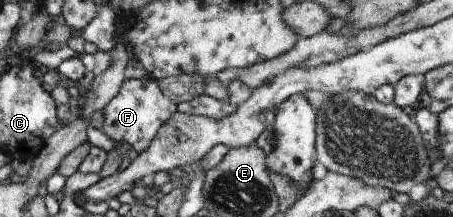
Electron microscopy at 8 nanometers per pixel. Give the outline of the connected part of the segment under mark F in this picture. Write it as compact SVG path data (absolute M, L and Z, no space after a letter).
M148 76L147 80L127 78L120 93L102 111L104 121L102 132L116 144L132 147L138 154L146 151L157 131L179 111L178 104L162 93L157 80Z

